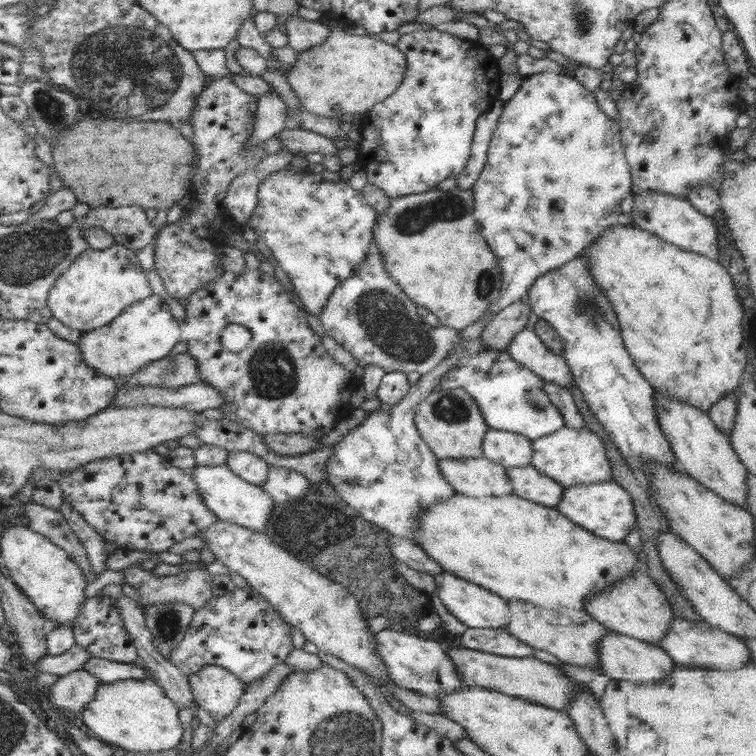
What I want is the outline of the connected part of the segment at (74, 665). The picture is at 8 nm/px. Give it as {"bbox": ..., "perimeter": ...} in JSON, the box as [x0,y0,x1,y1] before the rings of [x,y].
{"bbox":[33,643,93,675],"perimeter":[[[75,643],[71,650],[61,654],[61,656],[45,656],[39,664],[33,665],[40,673],[47,672],[57,675],[66,675],[75,671],[83,670],[85,664],[93,658],[89,648],[82,647]]]}

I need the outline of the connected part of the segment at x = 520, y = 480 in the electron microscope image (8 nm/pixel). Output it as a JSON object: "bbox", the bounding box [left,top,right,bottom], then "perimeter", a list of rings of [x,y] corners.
{"bbox":[506,464,568,507],"perimeter":[[[533,464],[506,468],[506,472],[509,473],[516,487],[514,493],[516,496],[548,507],[557,507],[557,504],[566,496],[568,490],[566,487],[553,477],[547,476],[547,473],[539,471]]]}

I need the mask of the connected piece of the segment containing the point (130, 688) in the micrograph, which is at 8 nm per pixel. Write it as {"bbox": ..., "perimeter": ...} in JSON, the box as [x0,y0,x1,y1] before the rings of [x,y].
{"bbox":[81,679,185,753],"perimeter":[[[153,679],[147,680],[119,680],[113,683],[101,682],[95,700],[87,704],[81,715],[83,724],[90,728],[98,739],[109,743],[117,748],[125,748],[127,752],[154,753],[157,751],[166,751],[183,742],[185,736],[185,725],[179,717],[179,707],[171,697],[166,695],[164,688]]]}

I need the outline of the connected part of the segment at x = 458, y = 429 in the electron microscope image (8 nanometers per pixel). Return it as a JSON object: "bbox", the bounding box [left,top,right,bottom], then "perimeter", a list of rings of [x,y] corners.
{"bbox":[418,388,492,458],"perimeter":[[[465,388],[441,389],[419,404],[418,430],[439,458],[483,458],[483,442],[492,430],[477,401]]]}

